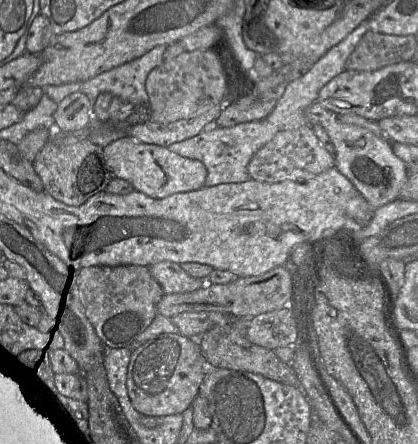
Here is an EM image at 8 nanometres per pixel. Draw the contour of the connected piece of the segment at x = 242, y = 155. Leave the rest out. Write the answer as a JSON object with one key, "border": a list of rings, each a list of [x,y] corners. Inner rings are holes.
{"border":[[[364,20],[345,39],[327,51],[305,75],[289,83],[266,118],[227,128],[217,126],[215,121],[215,124],[204,129],[199,135],[172,144],[167,148],[173,153],[198,160],[205,165],[208,172],[205,187],[250,180],[247,167],[254,154],[272,140],[277,133],[296,130],[308,125],[304,116],[305,109],[317,101],[319,91],[323,86],[346,70],[347,58],[367,31],[370,31],[368,20]]]}

